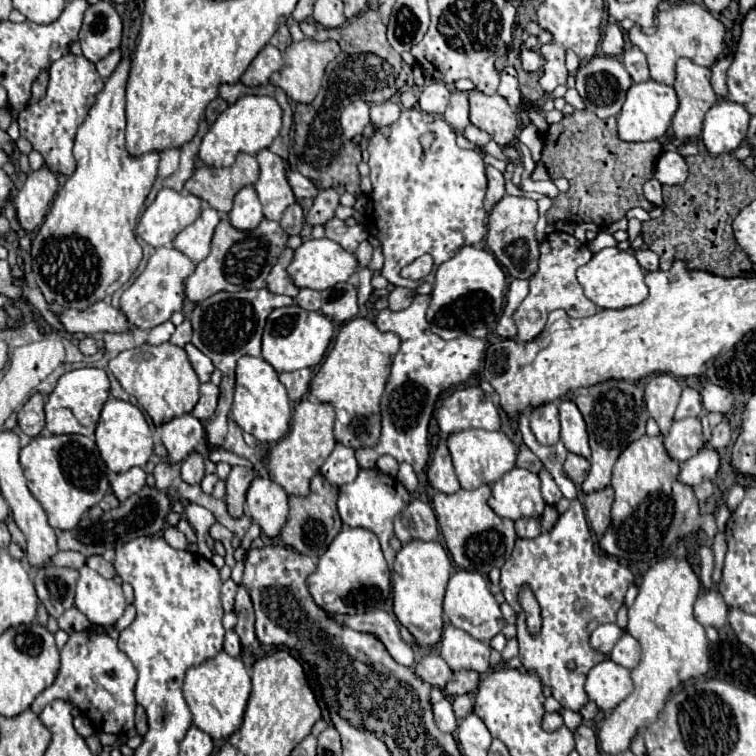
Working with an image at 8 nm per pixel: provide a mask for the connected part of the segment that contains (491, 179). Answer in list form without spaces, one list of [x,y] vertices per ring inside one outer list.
[[[485,165],[485,173],[487,173],[487,195],[485,195],[485,211],[489,213],[495,203],[505,195],[505,181],[501,171],[497,171],[491,165]]]

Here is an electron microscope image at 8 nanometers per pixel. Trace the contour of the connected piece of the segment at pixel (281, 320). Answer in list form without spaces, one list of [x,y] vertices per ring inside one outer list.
[[[299,305],[273,309],[263,331],[263,359],[269,361],[277,373],[315,367],[321,363],[333,339],[333,323],[323,313],[305,311]]]

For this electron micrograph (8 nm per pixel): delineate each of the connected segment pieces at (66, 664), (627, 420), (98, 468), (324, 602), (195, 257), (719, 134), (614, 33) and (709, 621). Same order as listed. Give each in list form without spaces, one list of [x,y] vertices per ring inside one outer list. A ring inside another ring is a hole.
[[[79,631],[69,637],[61,649],[61,669],[53,685],[43,689],[31,705],[33,713],[41,713],[43,707],[55,699],[69,701],[75,705],[97,731],[105,733],[129,733],[135,727],[135,681],[137,671],[133,663],[119,651],[117,641],[109,635],[99,635],[95,631]]]
[[[603,381],[591,387],[581,387],[571,391],[571,401],[579,407],[587,431],[589,431],[589,445],[591,445],[591,471],[587,479],[583,481],[581,489],[583,493],[593,493],[601,491],[609,485],[611,481],[611,469],[623,451],[623,445],[629,445],[631,441],[639,439],[645,433],[645,423],[649,419],[645,399],[643,399],[643,389],[637,387],[635,383],[629,381]]]
[[[37,435],[19,453],[29,491],[43,505],[49,525],[55,529],[71,529],[81,515],[97,505],[109,491],[107,467],[99,455],[95,441],[85,435]]]
[[[343,527],[327,551],[319,557],[317,571],[307,579],[307,585],[315,603],[327,613],[359,615],[365,611],[383,609],[391,595],[391,575],[377,535],[361,527]]]
[[[215,209],[201,211],[199,219],[195,223],[191,223],[189,227],[185,227],[173,239],[173,247],[177,251],[181,251],[183,255],[187,255],[193,263],[203,261],[209,255],[211,237],[213,237],[217,223],[219,223],[219,213]]]
[[[719,101],[715,107],[711,107],[703,119],[701,135],[709,155],[717,157],[721,153],[735,151],[745,141],[749,119],[751,115],[745,111],[745,107],[731,101]]]
[[[609,23],[603,31],[603,39],[601,39],[601,49],[605,55],[621,55],[623,53],[623,33],[621,33],[621,27],[617,23]]]
[[[709,589],[701,597],[697,597],[695,617],[703,627],[713,625],[715,629],[721,629],[727,623],[727,615],[729,615],[729,607],[725,605],[717,589]],[[707,593],[713,593],[713,595],[707,595]]]

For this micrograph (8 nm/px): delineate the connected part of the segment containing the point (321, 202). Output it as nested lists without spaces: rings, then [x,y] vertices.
[[[335,189],[319,191],[319,195],[313,201],[313,207],[307,213],[307,223],[309,225],[327,223],[327,219],[333,219],[337,205],[339,205],[339,193]]]

